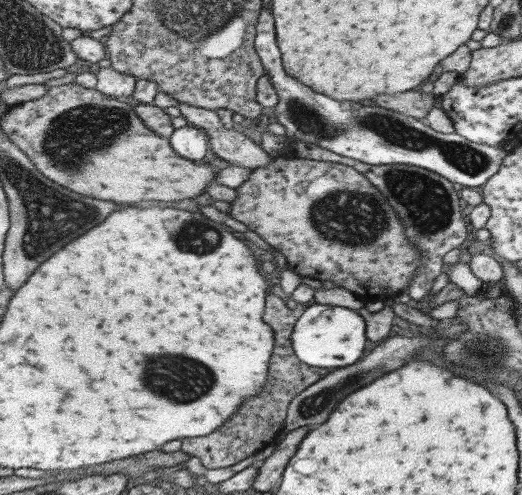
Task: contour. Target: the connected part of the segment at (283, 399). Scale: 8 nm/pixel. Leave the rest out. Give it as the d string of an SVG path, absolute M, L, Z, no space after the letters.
M270 292L266 306L267 322L276 334L276 347L274 356L272 356L272 364L270 364L270 378L268 378L266 388L251 400L244 402L242 408L214 433L181 440L181 448L190 456L199 456L209 469L235 466L235 464L251 458L253 454L257 454L269 444L276 443L284 430L284 422L287 420L292 400L306 388L325 378L331 371L308 365L297 356L292 340L295 325L299 320L299 317L295 316L297 313L295 309L289 308L283 299Z

